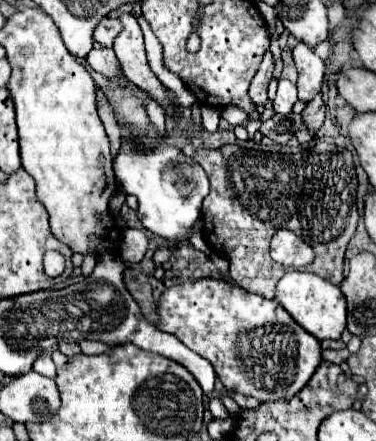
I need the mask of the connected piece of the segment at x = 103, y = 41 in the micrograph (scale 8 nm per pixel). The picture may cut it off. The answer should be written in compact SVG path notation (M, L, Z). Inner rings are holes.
M103 17L103 21L99 21L99 25L95 27L95 41L103 47L111 47L113 39L117 37L117 33L121 31L121 23L115 17Z

